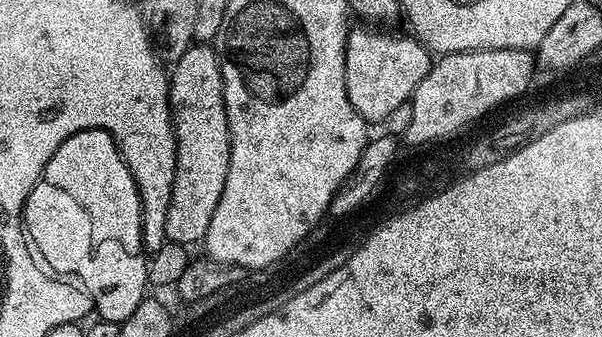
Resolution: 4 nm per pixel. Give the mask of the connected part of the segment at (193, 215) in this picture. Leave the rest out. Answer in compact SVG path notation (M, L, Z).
M194 43L171 66L168 79L168 106L172 108L172 129L176 132L176 170L174 171L174 191L170 195L170 211L166 211L166 235L169 241L185 247L203 242L206 231L210 227L210 219L214 219L214 207L218 207L218 199L222 199L222 187L226 187L226 171L230 167L230 135L228 134L228 120L226 119L226 103L224 102L224 88L222 87L222 71L220 60L215 48L208 43Z

